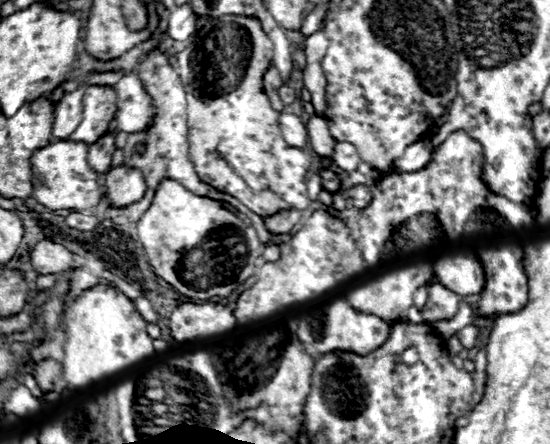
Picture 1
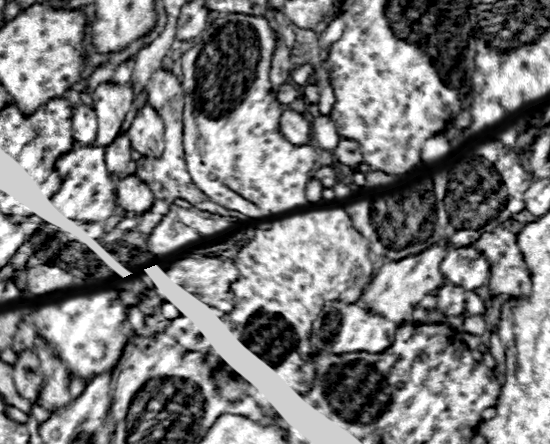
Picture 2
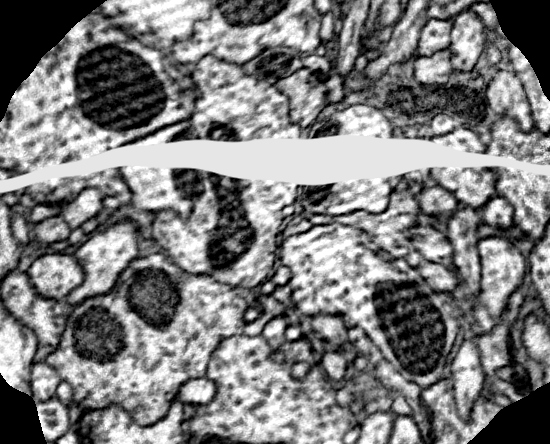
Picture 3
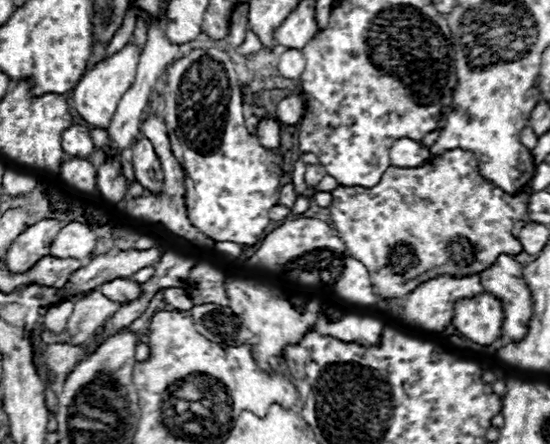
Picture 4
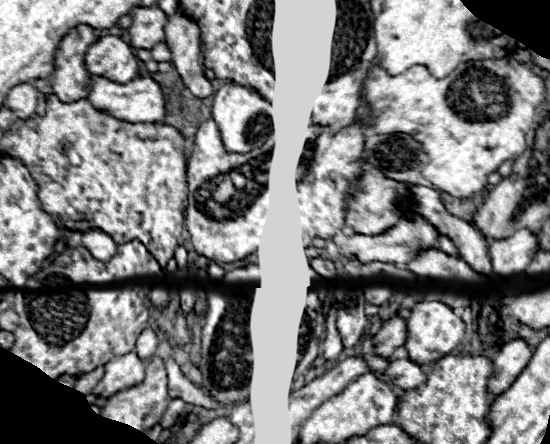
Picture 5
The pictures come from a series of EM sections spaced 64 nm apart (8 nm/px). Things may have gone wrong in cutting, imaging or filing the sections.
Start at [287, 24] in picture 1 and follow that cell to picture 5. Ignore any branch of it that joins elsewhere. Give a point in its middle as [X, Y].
[119, 371]

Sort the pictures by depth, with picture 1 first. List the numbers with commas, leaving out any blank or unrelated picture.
1, 2, 3, 4, 5

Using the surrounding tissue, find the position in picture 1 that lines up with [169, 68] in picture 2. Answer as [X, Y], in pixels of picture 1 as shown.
[163, 65]

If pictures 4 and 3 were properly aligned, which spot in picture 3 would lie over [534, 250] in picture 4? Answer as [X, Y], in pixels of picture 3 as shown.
[37, 369]

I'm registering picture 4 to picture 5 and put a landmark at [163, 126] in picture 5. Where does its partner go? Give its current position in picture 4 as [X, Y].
[408, 288]

